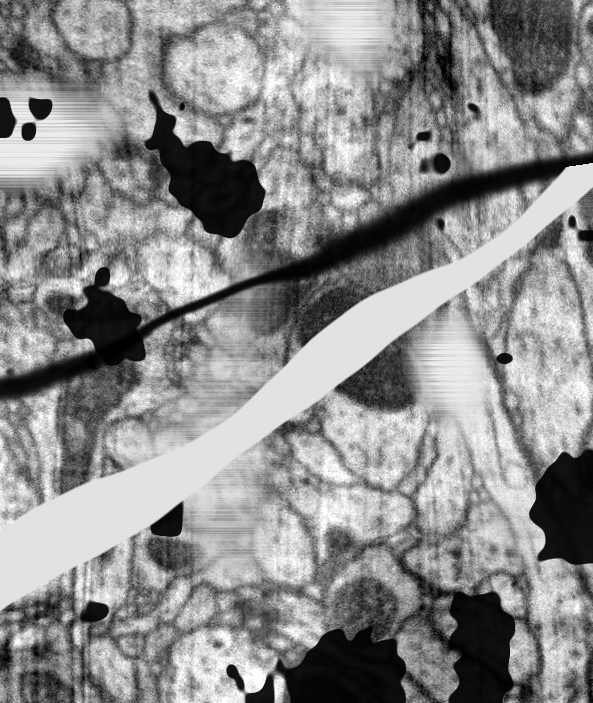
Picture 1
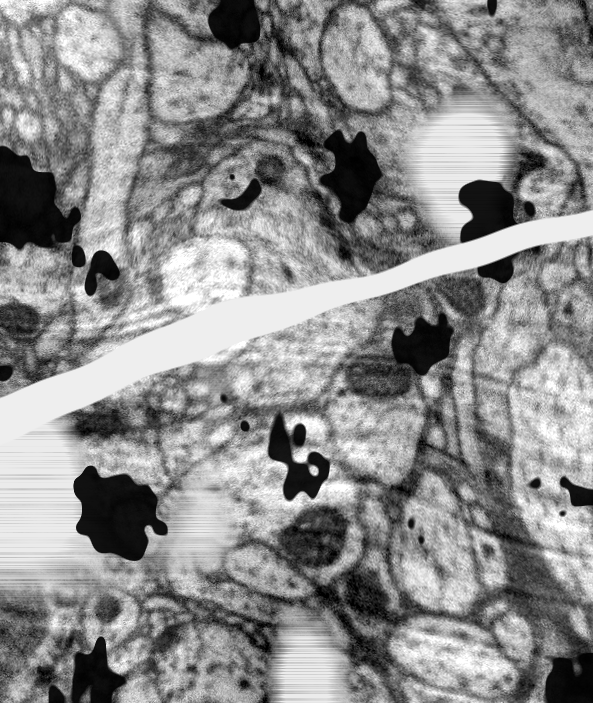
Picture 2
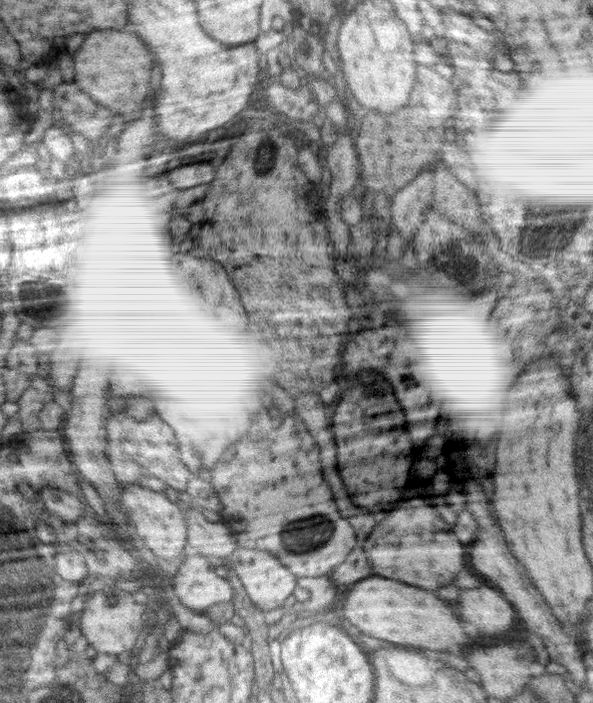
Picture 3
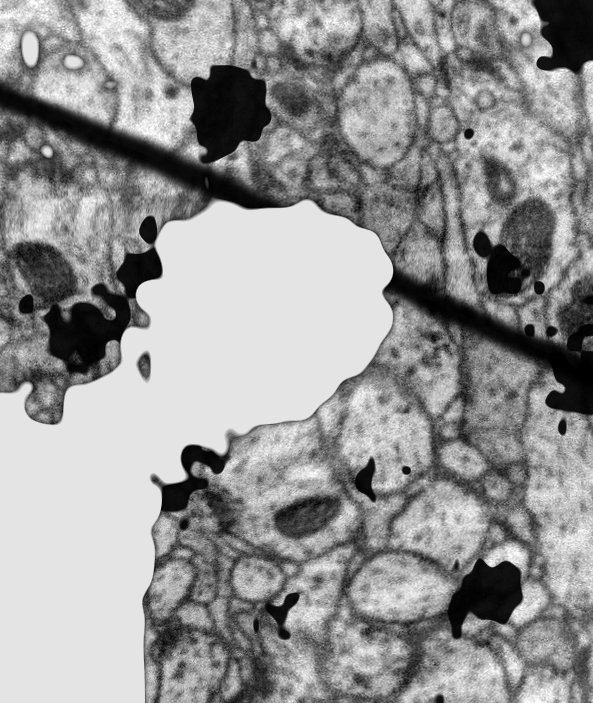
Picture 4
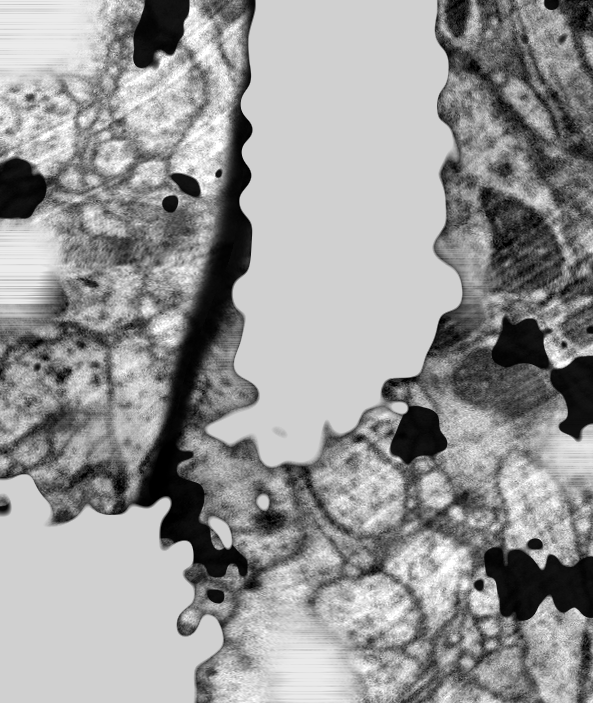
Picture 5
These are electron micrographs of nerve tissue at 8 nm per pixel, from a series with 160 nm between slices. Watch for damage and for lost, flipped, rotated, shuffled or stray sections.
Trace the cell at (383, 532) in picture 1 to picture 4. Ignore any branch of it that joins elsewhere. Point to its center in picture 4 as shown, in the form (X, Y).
(262, 471)

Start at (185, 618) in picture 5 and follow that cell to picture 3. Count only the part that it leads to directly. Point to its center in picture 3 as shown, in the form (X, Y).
(271, 586)

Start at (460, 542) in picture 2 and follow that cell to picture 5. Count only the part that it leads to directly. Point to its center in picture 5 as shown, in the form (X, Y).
(431, 562)

